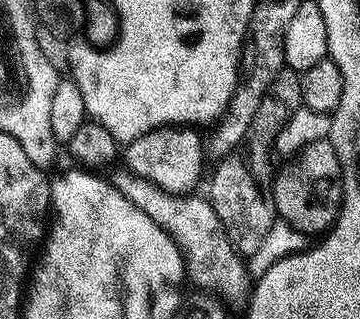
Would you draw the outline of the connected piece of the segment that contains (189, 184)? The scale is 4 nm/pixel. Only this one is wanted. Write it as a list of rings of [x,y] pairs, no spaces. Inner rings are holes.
[[[164,127],[162,129],[154,129],[145,135],[141,135],[137,139],[126,142],[125,148],[121,153],[122,164],[130,173],[156,185],[166,191],[176,195],[187,195],[192,192],[191,189],[199,180],[204,180],[205,169],[203,173],[203,149],[205,153],[205,141],[199,138],[200,130],[195,127]]]

